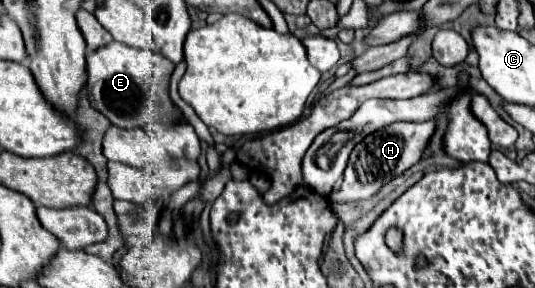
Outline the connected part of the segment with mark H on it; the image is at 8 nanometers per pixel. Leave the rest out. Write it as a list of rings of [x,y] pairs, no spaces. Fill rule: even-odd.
[[[427,120],[427,122],[419,122],[419,124],[395,122],[395,124],[385,126],[383,130],[377,130],[375,134],[369,134],[351,152],[349,164],[347,164],[345,174],[343,174],[345,178],[343,178],[339,196],[345,202],[363,200],[363,198],[375,196],[387,182],[391,182],[393,178],[401,176],[405,170],[409,170],[413,164],[419,162],[421,152],[425,150],[433,130],[435,130],[435,122]]]

